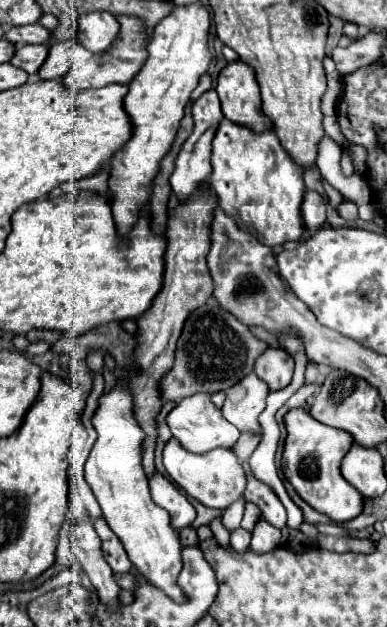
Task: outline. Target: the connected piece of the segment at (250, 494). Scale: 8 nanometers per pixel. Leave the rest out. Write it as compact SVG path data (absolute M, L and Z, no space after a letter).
M248 477L248 485L242 497L245 501L256 503L258 509L262 511L264 521L268 521L272 527L282 529L286 525L286 509L266 483L258 481L256 477Z

